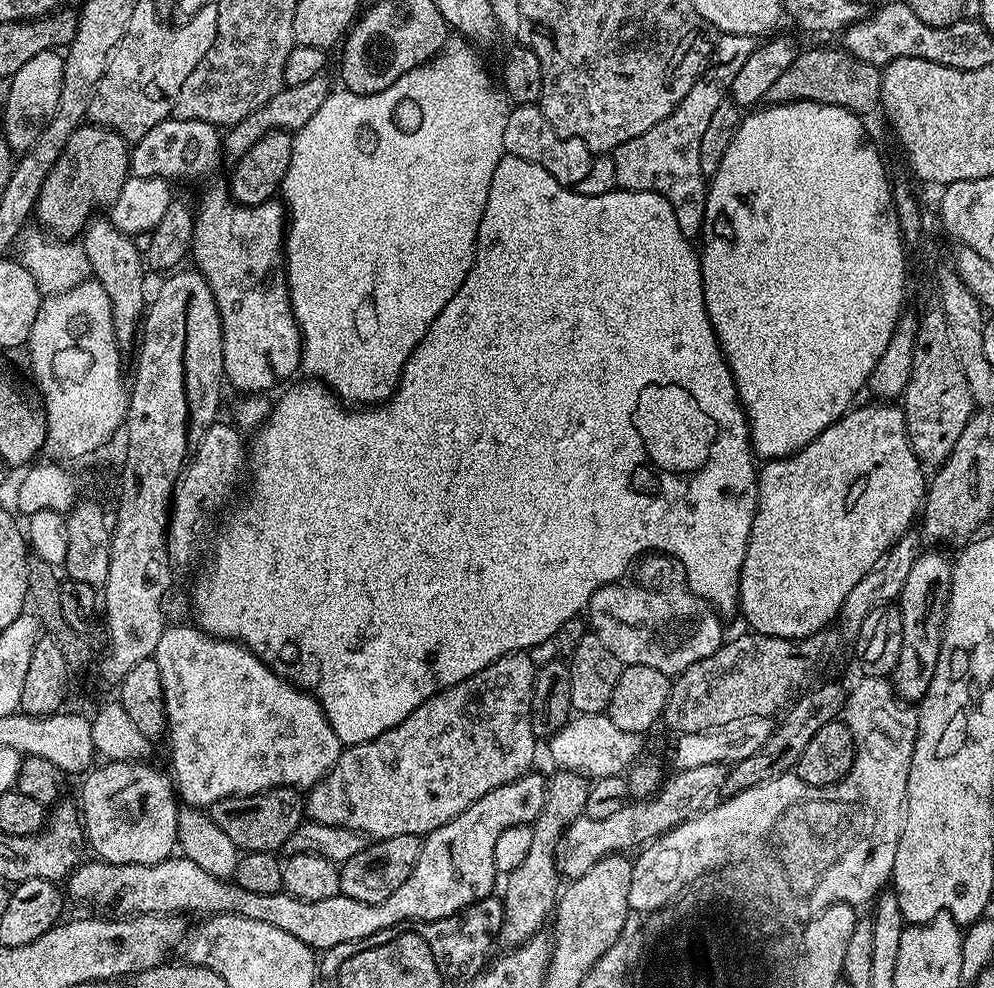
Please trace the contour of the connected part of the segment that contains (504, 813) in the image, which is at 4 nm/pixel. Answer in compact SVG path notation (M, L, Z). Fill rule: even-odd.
M533 770L526 776L520 776L514 782L510 782L506 786L498 786L498 790L490 790L490 794L482 794L482 798L478 798L478 802L474 802L474 806L470 806L462 814L458 814L458 818L454 818L450 822L446 822L446 826L442 826L438 830L428 833L423 837L420 845L420 853L418 854L418 862L414 866L414 870L410 874L410 878L406 878L406 882L402 882L402 886L398 886L398 890L394 890L394 894L390 894L390 898L386 898L377 904L367 904L366 902L358 902L349 896L335 896L334 898L322 898L321 900L297 900L294 896L289 896L287 892L281 890L274 894L250 894L250 890L242 890L234 882L229 882L227 879L210 874L206 870L202 870L202 866L198 866L198 862L194 862L190 858L186 858L182 854L173 854L166 860L159 860L156 864L105 864L99 858L92 858L92 861L81 862L71 876L66 881L66 896L69 901L77 900L80 904L89 904L92 908L117 908L117 913L124 916L145 916L146 914L189 914L188 912L202 912L201 914L215 913L232 913L234 915L242 915L246 918L257 919L259 922L268 922L272 926L278 927L279 930L286 931L287 934L292 934L294 938L298 938L299 942L304 942L312 949L327 950L334 946L342 946L342 942L358 942L362 938L370 938L374 934L378 934L387 928L393 928L396 924L406 924L409 922L419 922L422 920L441 920L447 916L453 916L455 912L460 912L466 906L470 906L479 900L485 900L487 896L493 895L492 887L496 884L498 873L494 866L494 842L498 842L498 838L502 835L502 830L510 830L510 826L518 826L519 824L531 824L532 821L538 818L538 814L542 810L542 806L548 797L548 780L545 777L540 777L539 771Z

